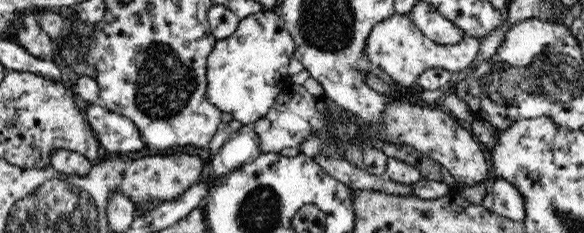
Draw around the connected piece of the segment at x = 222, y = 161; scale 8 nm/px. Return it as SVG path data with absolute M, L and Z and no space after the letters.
M255 124L242 125L224 144L219 153L211 160L213 165L213 171L216 173L216 178L211 180L211 184L225 173L233 171L238 167L241 167L244 163L249 163L254 158L259 157L263 153L261 150L261 137L257 136L257 130L255 130Z

